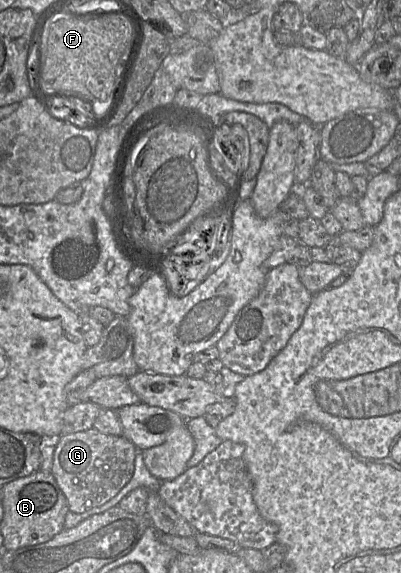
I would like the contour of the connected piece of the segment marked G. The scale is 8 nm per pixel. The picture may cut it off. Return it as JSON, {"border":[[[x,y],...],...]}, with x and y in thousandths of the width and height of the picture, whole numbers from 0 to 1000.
{"border":[[[224,747],[137,770],[127,827],[157,859],[170,887],[185,895],[207,895],[252,883],[292,864],[324,839],[344,784],[317,764],[259,757]]]}

